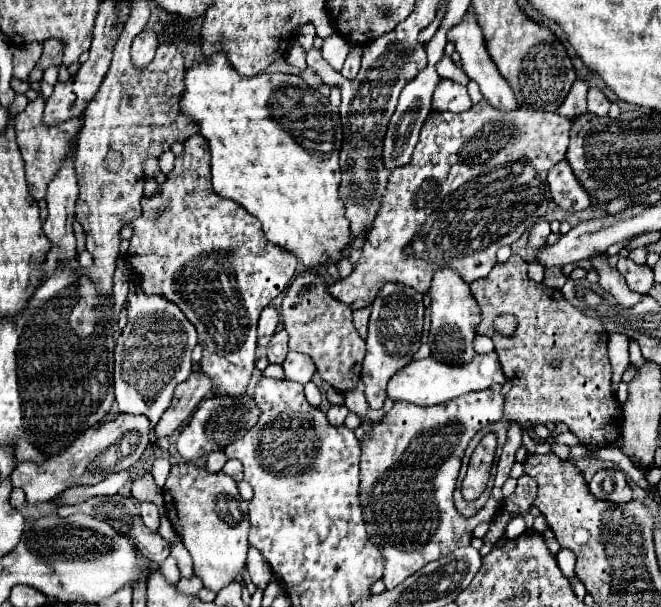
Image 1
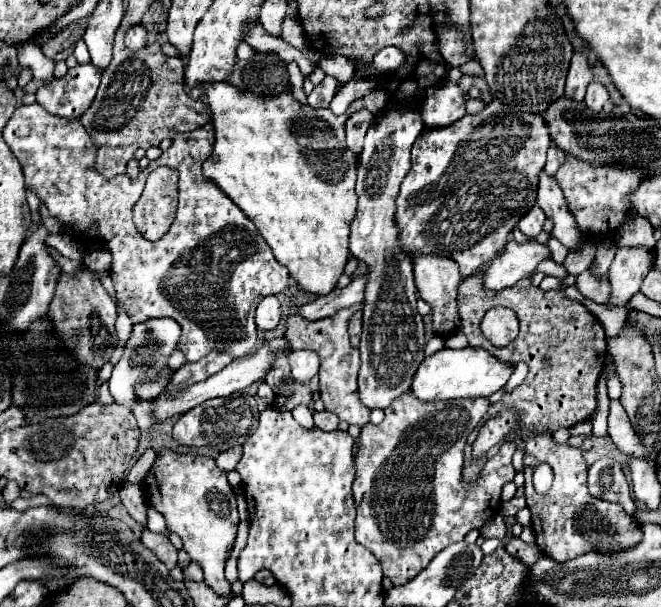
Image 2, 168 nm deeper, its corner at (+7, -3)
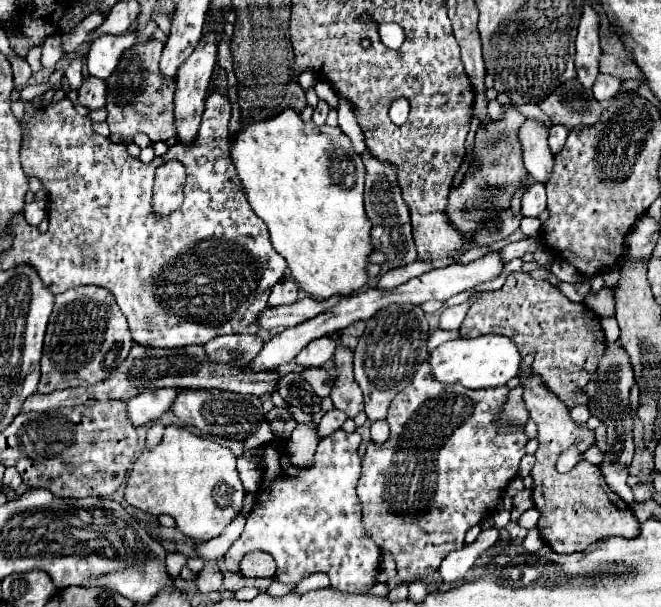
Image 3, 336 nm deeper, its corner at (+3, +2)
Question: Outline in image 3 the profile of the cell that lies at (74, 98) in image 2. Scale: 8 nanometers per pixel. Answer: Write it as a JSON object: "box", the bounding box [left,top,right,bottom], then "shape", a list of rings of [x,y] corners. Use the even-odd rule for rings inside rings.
{"box":[78,77,108,109],"shape":[[[88,77],[88,79],[84,79],[82,87],[78,89],[78,103],[88,109],[102,109],[106,91],[108,91],[108,87],[104,81],[100,81],[96,77]]]}

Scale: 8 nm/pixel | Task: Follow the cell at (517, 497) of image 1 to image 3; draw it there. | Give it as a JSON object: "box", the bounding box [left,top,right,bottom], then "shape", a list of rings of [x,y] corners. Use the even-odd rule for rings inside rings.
{"box":[512,489,532,523],"shape":[[[528,489],[520,491],[516,497],[514,497],[514,509],[512,509],[512,523],[518,523],[518,517],[532,507],[532,493]]]}

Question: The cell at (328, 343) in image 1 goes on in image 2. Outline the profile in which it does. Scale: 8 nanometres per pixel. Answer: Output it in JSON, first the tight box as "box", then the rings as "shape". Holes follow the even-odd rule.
{"box":[284,298,370,428],"shape":[[[292,298],[292,304],[288,308],[286,326],[284,326],[284,340],[288,342],[290,352],[312,350],[320,356],[318,376],[320,376],[320,394],[322,394],[322,402],[324,402],[326,410],[334,412],[340,420],[346,420],[348,424],[356,424],[362,428],[364,424],[370,422],[370,410],[364,408],[364,404],[358,400],[356,376],[358,376],[358,368],[360,368],[360,354],[356,348],[350,346],[350,334],[348,334],[348,320],[356,310],[362,308],[362,304],[340,310],[334,316],[328,316],[324,320],[308,322],[300,314],[300,306],[296,306],[294,302],[296,300]]]}

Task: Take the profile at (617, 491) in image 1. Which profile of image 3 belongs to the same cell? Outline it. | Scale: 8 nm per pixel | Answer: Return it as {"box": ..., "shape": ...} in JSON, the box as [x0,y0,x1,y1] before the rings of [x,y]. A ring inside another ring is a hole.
{"box":[584,343,634,503],"shape":[[[608,343],[604,357],[600,359],[600,365],[596,369],[596,373],[592,375],[590,385],[584,387],[586,395],[588,395],[588,409],[590,415],[598,417],[604,425],[606,425],[606,457],[602,463],[602,475],[608,483],[608,487],[626,503],[634,501],[632,489],[626,483],[628,479],[628,465],[632,463],[632,455],[634,455],[634,443],[632,443],[632,409],[630,409],[630,389],[634,385],[634,373],[632,373],[632,365],[628,361],[628,353],[624,353],[620,343]]]}

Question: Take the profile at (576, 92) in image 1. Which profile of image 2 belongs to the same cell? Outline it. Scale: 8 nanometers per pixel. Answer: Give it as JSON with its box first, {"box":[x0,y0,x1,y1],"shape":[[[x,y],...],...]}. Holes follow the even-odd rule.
{"box":[566,54,592,102],"shape":[[[574,54],[572,56],[572,64],[570,64],[570,72],[566,78],[566,98],[572,98],[576,102],[584,100],[586,94],[586,86],[592,82],[592,70],[586,62],[584,54]]]}

